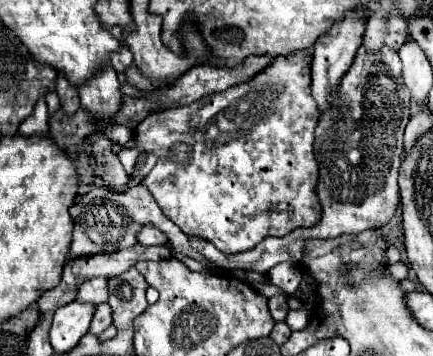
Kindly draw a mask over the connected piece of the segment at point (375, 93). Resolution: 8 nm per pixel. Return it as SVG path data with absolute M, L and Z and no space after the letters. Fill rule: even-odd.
M361 46L351 68L341 78L337 92L329 96L329 108L321 112L315 126L313 148L315 158L319 160L317 196L321 204L325 204L321 228L317 224L313 228L299 228L285 238L267 238L253 250L233 256L219 252L213 244L201 238L191 238L191 246L223 270L243 268L267 274L279 262L297 264L303 256L303 244L309 238L337 238L339 234L359 234L363 230L383 228L395 216L399 206L397 174L409 106L411 98L401 78L399 54L387 46L377 52L365 52Z

